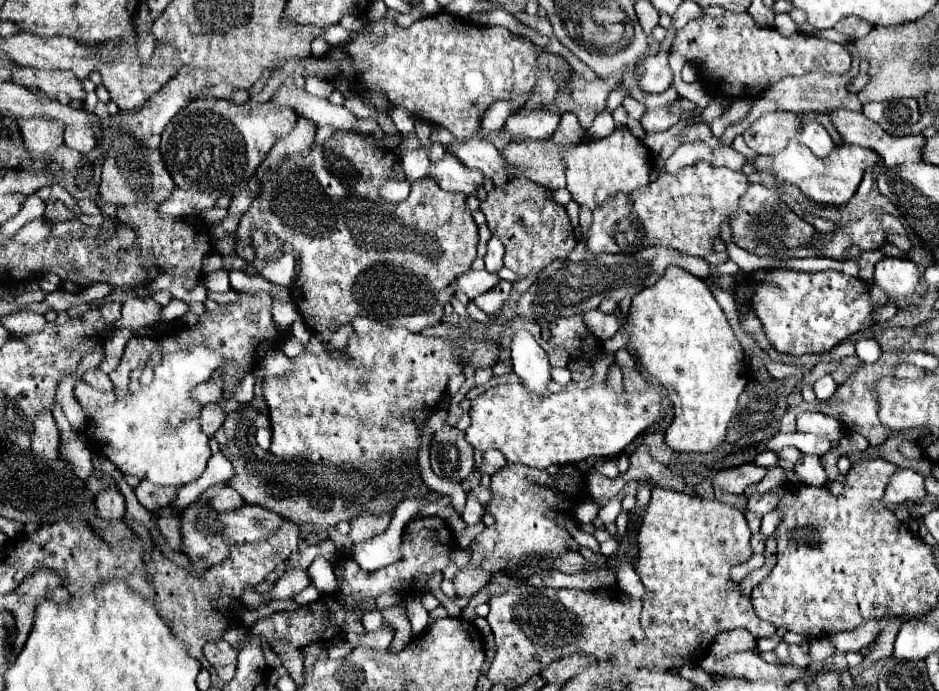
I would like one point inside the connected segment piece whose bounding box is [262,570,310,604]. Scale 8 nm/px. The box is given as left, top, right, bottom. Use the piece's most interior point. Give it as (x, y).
(293, 581)

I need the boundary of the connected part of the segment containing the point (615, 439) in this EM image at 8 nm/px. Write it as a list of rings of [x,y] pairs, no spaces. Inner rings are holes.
[[[604,382],[592,384],[588,388],[568,388],[558,394],[550,394],[548,398],[532,398],[528,390],[520,384],[498,384],[482,392],[472,400],[470,418],[472,424],[466,430],[466,440],[480,452],[490,448],[500,450],[508,462],[520,462],[530,468],[548,468],[550,464],[578,464],[588,456],[618,456],[632,440],[644,434],[652,424],[656,424],[668,410],[670,400],[662,396],[656,384],[648,384],[642,394],[626,394],[614,392]]]

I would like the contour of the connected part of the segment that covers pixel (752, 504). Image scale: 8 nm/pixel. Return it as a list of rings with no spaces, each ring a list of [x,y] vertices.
[[[766,492],[766,494],[752,494],[750,498],[748,498],[748,504],[746,504],[746,510],[748,512],[754,512],[754,514],[758,514],[758,516],[764,516],[766,512],[770,512],[770,510],[774,510],[776,508],[776,504],[778,504],[778,494],[774,494],[774,492]]]

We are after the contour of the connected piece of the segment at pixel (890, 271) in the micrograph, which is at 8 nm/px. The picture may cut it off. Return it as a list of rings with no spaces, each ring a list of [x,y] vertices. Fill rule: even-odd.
[[[882,258],[876,264],[874,280],[878,286],[882,286],[888,294],[888,298],[898,306],[902,302],[902,308],[916,308],[916,302],[910,300],[910,296],[916,292],[916,284],[920,282],[918,268],[908,258]]]

